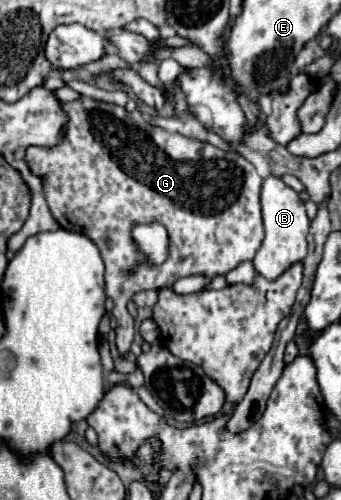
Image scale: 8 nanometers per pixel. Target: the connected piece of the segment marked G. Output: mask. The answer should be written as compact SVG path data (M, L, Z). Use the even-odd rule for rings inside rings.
M86 96L76 102L66 102L64 110L68 110L70 118L64 140L52 150L28 150L28 166L32 166L34 174L44 178L44 192L58 224L62 224L66 230L86 234L100 248L102 260L106 264L106 296L114 300L112 314L118 322L116 348L120 356L126 356L134 338L134 322L126 310L126 304L136 292L150 288L158 290L164 284L172 286L178 278L192 274L228 274L238 264L254 258L264 240L260 214L262 178L258 176L256 168L236 150L226 152L208 142L150 126L138 110L130 114L122 106L96 102ZM152 220L162 222L170 234L170 258L162 266L140 264L142 256L136 254L128 234L132 222ZM128 270L134 270L134 276L126 276Z

